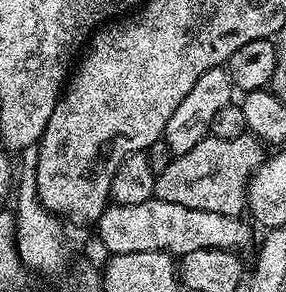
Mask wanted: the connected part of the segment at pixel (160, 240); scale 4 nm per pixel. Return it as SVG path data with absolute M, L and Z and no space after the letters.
M155 197L142 201L142 205L118 205L112 203L102 213L98 224L98 236L104 247L112 255L122 253L146 253L147 251L167 251L173 257L194 253L194 249L222 249L223 251L243 252L243 247L252 243L252 231L244 224L243 218L222 213L206 213L202 209L186 209L186 205L170 205Z

